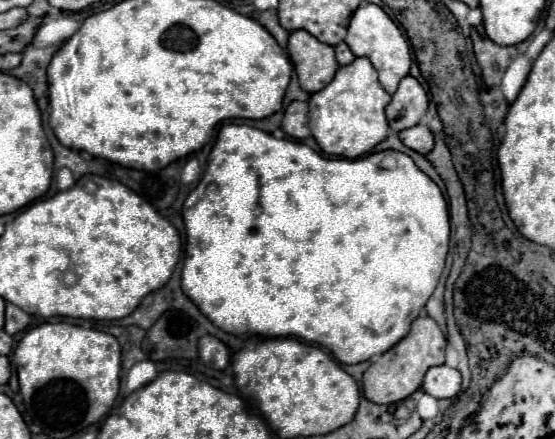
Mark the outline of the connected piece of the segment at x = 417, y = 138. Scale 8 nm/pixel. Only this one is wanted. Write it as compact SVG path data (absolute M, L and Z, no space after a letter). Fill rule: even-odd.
M417 124L415 128L407 128L407 130L399 132L399 140L407 148L419 152L421 156L427 156L433 148L433 132L425 124Z

